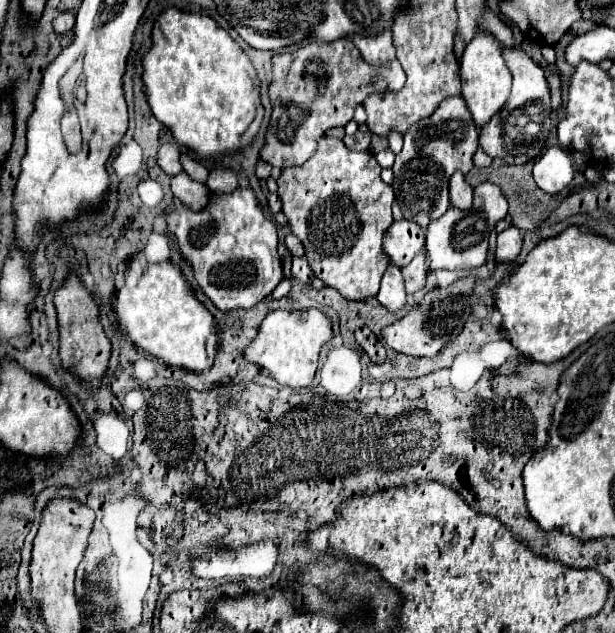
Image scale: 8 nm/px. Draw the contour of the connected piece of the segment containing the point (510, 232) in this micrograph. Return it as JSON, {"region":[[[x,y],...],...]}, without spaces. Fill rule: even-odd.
{"region":[[[507,227],[503,233],[497,235],[497,261],[511,263],[521,253],[521,233],[515,227]]]}

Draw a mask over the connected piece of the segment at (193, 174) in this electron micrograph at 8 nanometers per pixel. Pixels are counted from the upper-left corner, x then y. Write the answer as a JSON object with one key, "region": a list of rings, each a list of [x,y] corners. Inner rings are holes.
{"region":[[[181,155],[181,161],[183,161],[185,173],[187,173],[193,181],[197,181],[197,183],[207,183],[209,171],[207,171],[207,167],[205,167],[203,163],[199,163],[199,161],[195,161],[195,159],[187,157],[187,155]]]}

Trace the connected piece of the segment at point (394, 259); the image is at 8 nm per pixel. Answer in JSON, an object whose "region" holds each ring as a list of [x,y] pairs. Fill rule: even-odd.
{"region":[[[399,221],[393,223],[391,229],[387,229],[387,237],[383,239],[383,249],[389,255],[391,263],[397,265],[399,269],[403,269],[415,255],[419,255],[425,247],[425,229],[419,229],[419,225],[415,225],[413,221]]]}

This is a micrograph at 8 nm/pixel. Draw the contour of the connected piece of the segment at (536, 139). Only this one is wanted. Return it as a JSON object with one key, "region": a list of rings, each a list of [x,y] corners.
{"region":[[[501,47],[501,53],[513,75],[513,89],[503,109],[479,131],[479,145],[491,159],[503,159],[509,165],[525,165],[535,161],[545,149],[551,131],[551,91],[545,71],[537,67],[525,51]]]}

